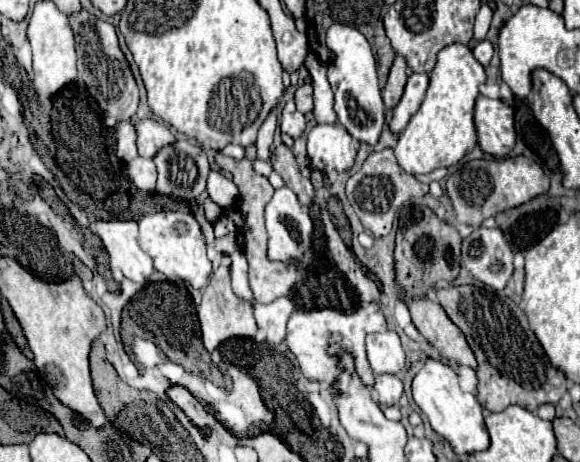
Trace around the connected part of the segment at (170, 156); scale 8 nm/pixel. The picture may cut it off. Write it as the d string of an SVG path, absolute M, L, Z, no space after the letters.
M176 141L174 145L168 145L158 151L154 157L154 163L158 167L158 183L156 191L168 197L184 199L184 201L194 201L200 193L206 191L206 179L210 173L210 163L206 153L196 145L194 141Z

